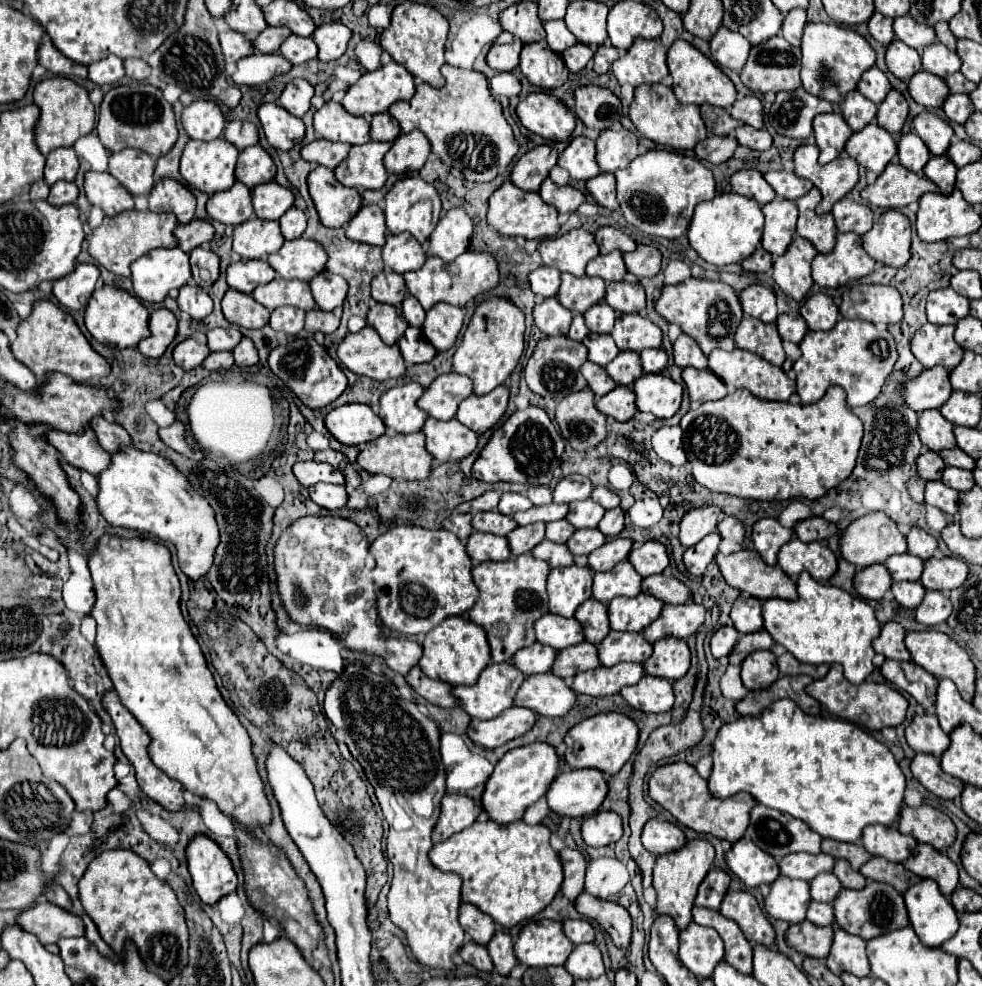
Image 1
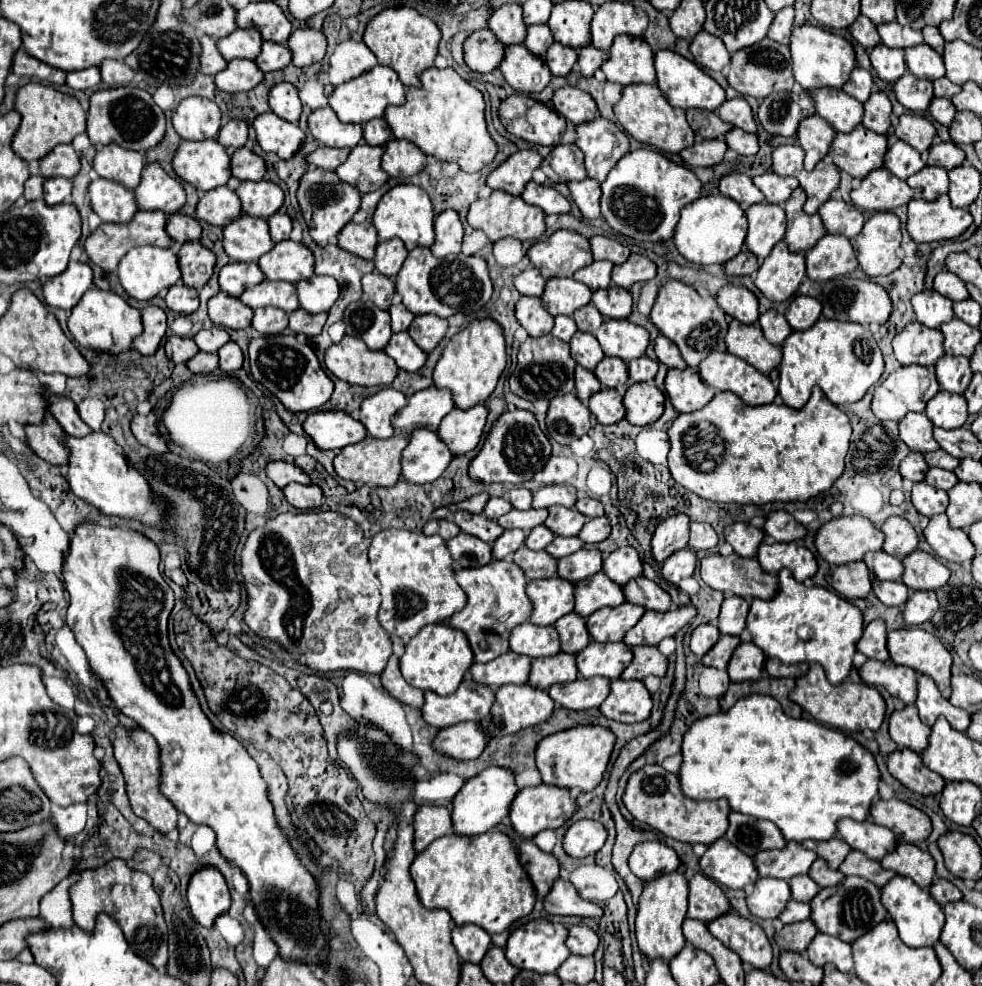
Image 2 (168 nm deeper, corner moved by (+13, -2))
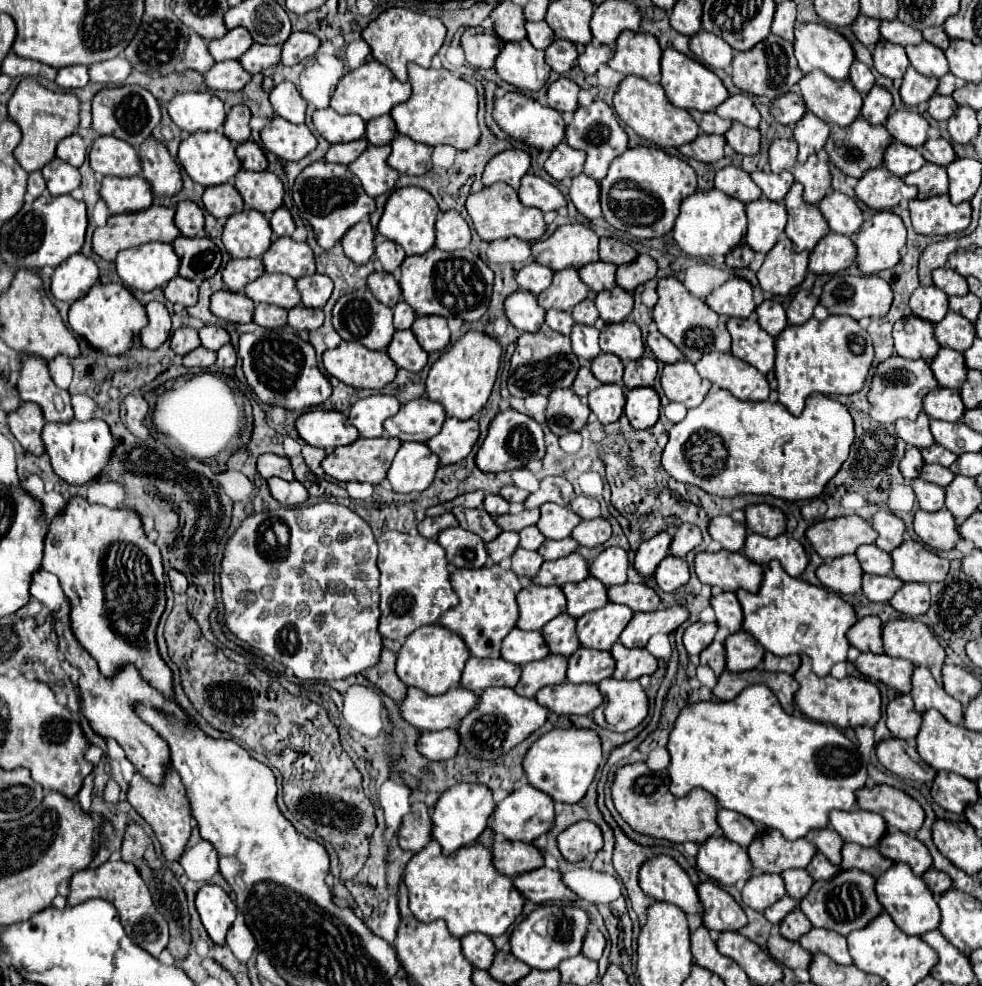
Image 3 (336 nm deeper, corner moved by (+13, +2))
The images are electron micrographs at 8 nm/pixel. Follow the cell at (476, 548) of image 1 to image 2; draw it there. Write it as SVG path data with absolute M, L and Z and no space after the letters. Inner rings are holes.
M459 533L447 541L447 549L459 567L481 567L491 561L491 545L473 535Z

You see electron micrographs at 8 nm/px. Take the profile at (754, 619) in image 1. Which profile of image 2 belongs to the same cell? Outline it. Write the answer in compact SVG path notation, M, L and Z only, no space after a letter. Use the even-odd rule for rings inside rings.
M727 597L719 613L719 631L725 635L739 635L745 629L749 603L741 597Z

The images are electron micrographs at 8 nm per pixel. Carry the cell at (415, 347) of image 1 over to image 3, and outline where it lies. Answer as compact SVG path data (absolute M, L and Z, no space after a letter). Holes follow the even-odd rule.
M395 331L389 347L387 347L387 355L395 361L397 367L403 367L407 371L421 371L427 365L427 353L421 349L421 345L417 343L417 339L413 337L413 333L407 331Z

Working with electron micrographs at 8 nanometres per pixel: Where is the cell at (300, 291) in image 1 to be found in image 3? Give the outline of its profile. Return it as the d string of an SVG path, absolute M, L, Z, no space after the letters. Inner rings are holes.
M263 273L257 281L251 281L245 287L245 295L255 303L271 303L283 309L293 309L301 301L301 295L295 287L295 279L291 279L289 275ZM289 299L293 299L295 303L289 303Z

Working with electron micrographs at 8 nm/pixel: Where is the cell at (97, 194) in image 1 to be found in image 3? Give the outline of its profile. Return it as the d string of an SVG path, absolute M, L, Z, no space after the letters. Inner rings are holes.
M139 175L131 177L131 179L103 177L99 195L107 203L111 215L145 211L153 203L149 183Z

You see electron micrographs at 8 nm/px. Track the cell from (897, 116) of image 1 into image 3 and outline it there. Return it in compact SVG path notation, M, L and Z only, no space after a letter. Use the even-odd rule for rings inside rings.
M875 85L875 87L867 93L867 97L865 97L861 115L863 115L871 125L883 125L883 123L887 121L887 115L889 115L891 105L893 105L891 93L889 93L885 87Z

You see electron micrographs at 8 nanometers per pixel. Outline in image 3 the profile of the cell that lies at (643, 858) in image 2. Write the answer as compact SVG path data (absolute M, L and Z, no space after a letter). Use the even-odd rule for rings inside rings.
M657 855L639 867L639 887L649 897L673 903L685 913L701 915L703 911L689 875L669 855Z

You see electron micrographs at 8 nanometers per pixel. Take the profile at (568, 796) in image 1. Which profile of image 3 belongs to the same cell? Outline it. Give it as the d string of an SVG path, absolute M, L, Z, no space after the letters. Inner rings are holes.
M525 783L523 787L511 791L509 797L505 797L495 813L493 813L493 831L505 835L509 841L525 841L531 843L535 841L539 835L551 831L553 823L555 823L555 807L553 807L553 799L549 795L545 795L543 791L535 789L533 785Z

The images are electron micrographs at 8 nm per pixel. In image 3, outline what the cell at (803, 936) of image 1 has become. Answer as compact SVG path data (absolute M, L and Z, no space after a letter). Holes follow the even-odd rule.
M801 909L791 911L791 913L781 921L781 927L779 927L781 935L783 935L785 939L789 939L789 941L799 941L799 937L805 935L805 933L809 933L811 929L813 929L813 925L811 925L811 921L801 913Z

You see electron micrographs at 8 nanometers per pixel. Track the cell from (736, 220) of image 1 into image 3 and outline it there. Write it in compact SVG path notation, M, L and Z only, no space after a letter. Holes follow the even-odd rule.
M711 189L711 191L697 191L681 203L673 227L673 239L677 241L679 249L685 251L687 255L697 259L711 259L715 255L727 255L737 245L741 245L745 231L747 231L745 205L721 193L719 189Z

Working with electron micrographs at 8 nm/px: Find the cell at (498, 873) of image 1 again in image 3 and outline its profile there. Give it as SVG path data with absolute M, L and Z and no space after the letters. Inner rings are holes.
M429 841L427 847L421 849L419 853L415 853L411 857L411 861L407 863L403 881L409 889L409 907L411 907L413 915L423 923L431 923L435 919L445 919L451 935L455 935L459 939L467 933L485 933L487 937L503 935L509 929L509 925L517 919L517 915L523 911L523 905L525 905L525 897L513 885L513 879L499 873L493 867L491 849L479 841L475 841L473 845L467 845L465 849L457 849L457 853L451 853L451 855L445 855L441 851L441 845L437 845L437 841Z

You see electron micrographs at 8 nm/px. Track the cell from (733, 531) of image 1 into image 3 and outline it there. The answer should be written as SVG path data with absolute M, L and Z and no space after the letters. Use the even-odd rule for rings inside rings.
M683 523L683 525L679 525L677 533L673 535L673 541L671 541L671 549L669 549L669 553L677 555L677 557L685 557L691 549L699 547L701 543L703 543L701 529L699 529L697 525Z

